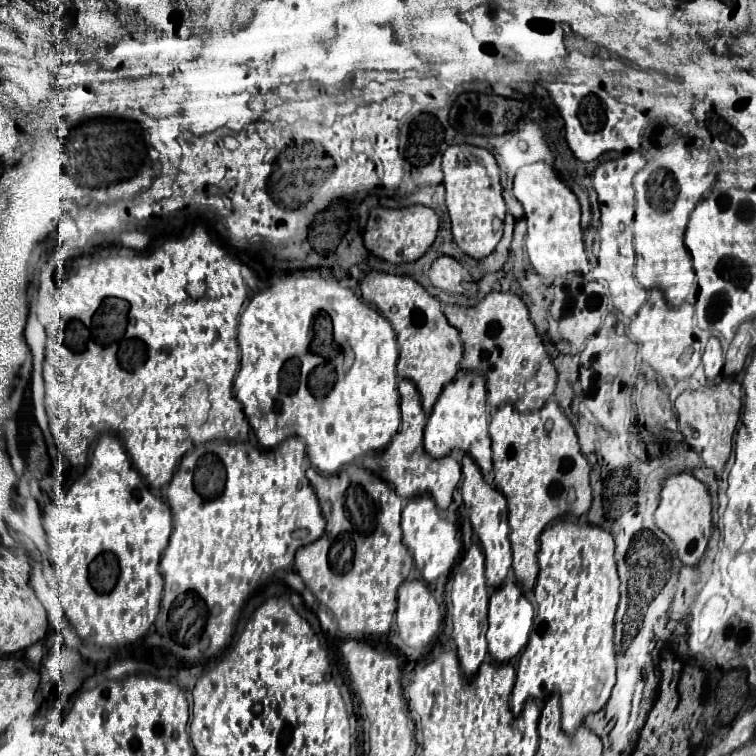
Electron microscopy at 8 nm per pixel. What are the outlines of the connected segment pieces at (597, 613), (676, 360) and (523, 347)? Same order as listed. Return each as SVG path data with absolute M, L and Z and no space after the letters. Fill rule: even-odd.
M559 522L551 528L547 528L541 534L541 550L539 550L539 578L537 578L537 586L535 586L535 600L537 600L537 616L533 620L533 630L531 630L531 640L527 644L527 648L523 650L521 658L519 658L519 666L517 666L517 680L515 680L515 688L511 694L511 712L515 716L521 714L525 700L535 698L535 700L545 700L551 694L559 694L561 698L561 706L563 706L563 728L569 736L573 736L577 732L577 728L585 722L585 718L589 714L599 712L609 696L611 690L615 686L615 650L613 650L613 624L615 624L615 612L617 612L617 602L619 602L619 576L617 576L617 566L615 566L615 544L613 544L613 536L609 532L605 532L599 526L591 526L591 524L579 524L579 522Z
M659 292L647 294L647 302L643 304L639 316L629 322L627 332L631 340L637 342L641 358L653 368L659 380L665 386L673 388L679 380L689 380L695 368L701 364L699 340L695 334L695 310L689 304L685 304L683 308L671 308L667 302L663 302L663 296L659 296Z
M493 292L473 308L443 306L443 314L459 330L465 354L461 368L477 370L485 376L487 400L493 408L511 404L519 412L535 412L553 396L557 372L519 296Z

